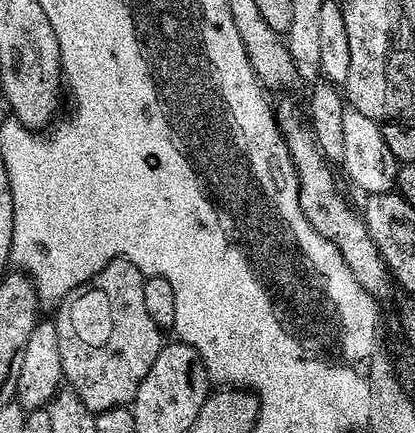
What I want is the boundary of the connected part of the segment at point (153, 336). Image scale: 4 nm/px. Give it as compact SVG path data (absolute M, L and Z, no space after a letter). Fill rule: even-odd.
M115 258L95 278L79 285L56 308L55 322L59 333L59 357L63 361L64 382L77 394L86 412L96 413L112 407L132 404L135 393L147 377L147 369L155 365L163 346L162 328L151 321L147 305L143 305L146 276L130 259Z

